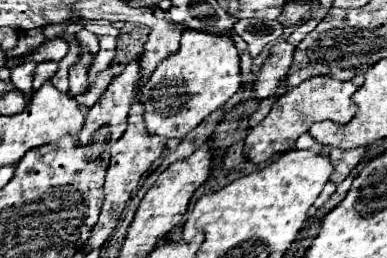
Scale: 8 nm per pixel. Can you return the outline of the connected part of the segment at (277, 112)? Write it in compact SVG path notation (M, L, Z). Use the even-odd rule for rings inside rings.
M312 77L302 81L298 87L290 87L284 95L278 97L270 113L254 127L250 127L246 139L244 139L244 155L250 157L254 163L264 163L268 161L274 153L282 153L294 147L294 141L310 129L312 123L316 121L336 121L336 123L346 123L354 113L356 113L356 103L352 103L352 93L356 91L354 81L338 81L334 77Z

